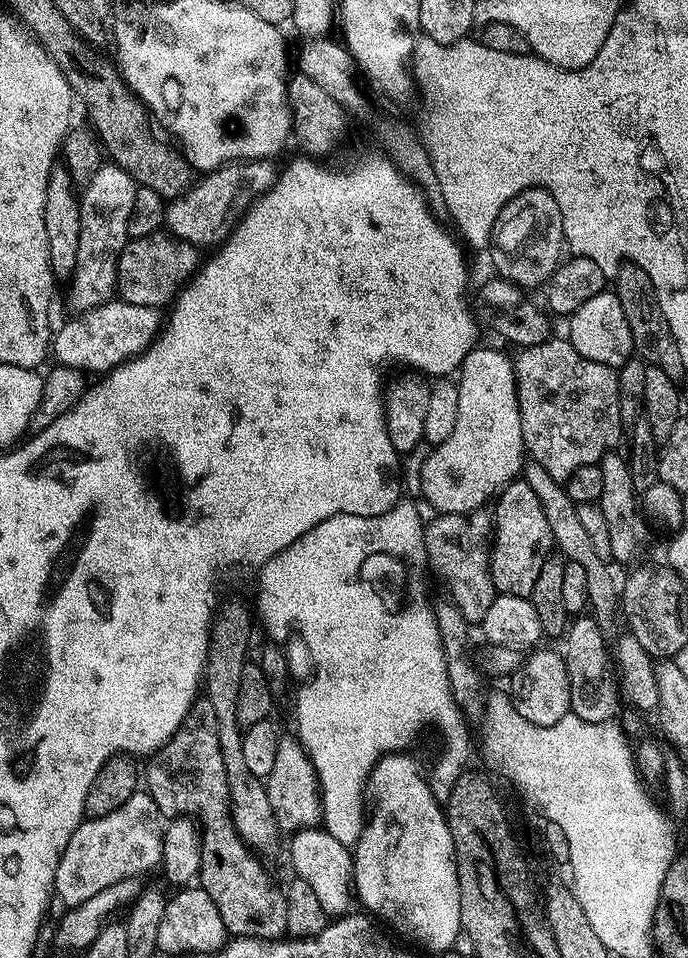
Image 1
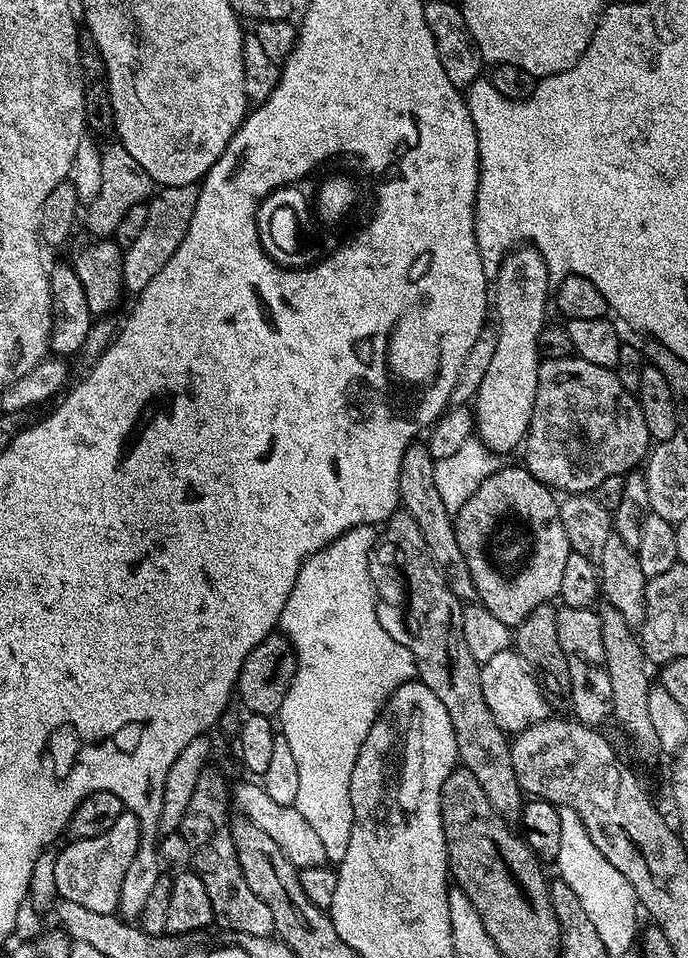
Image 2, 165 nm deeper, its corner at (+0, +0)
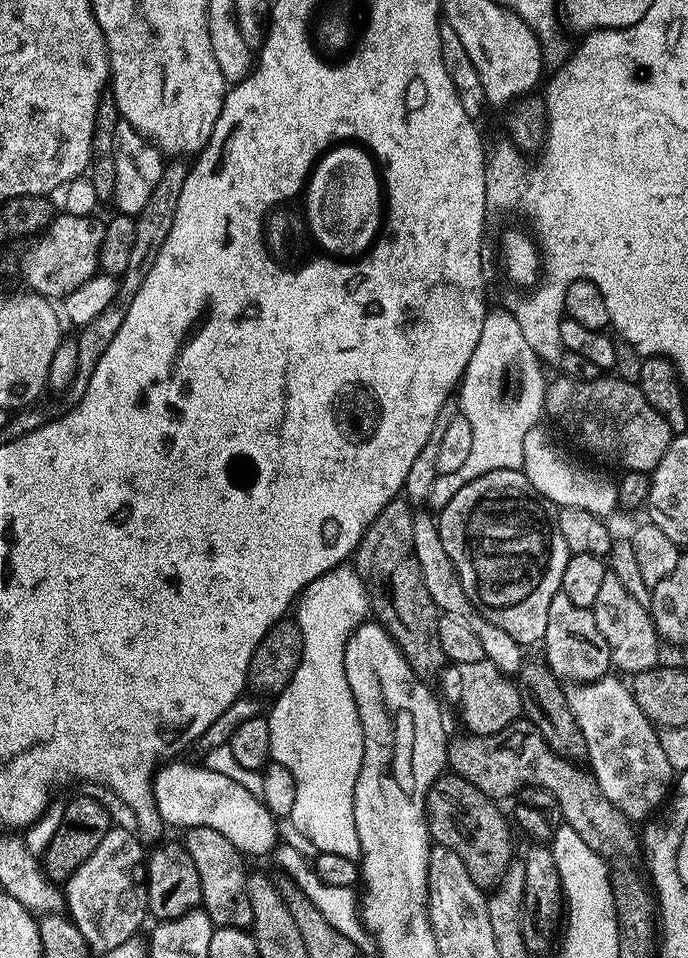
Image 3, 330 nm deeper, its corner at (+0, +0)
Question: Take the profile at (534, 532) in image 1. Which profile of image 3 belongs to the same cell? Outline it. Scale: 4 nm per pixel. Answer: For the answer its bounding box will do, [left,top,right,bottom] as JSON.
[438,469,570,646]

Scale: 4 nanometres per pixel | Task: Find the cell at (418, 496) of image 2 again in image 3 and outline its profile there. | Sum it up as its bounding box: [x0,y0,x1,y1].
[414,530,526,674]

